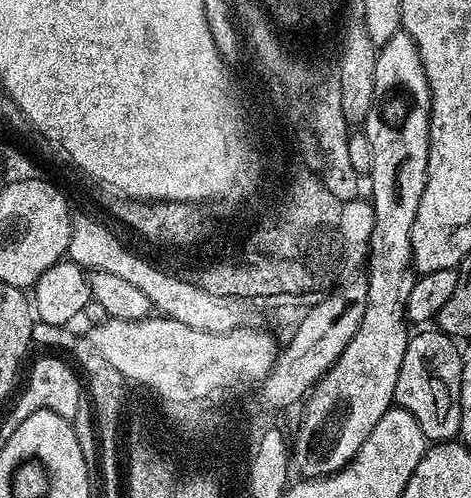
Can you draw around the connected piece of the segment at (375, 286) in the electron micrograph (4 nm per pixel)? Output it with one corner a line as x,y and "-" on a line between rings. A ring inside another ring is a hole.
400,29
393,37
389,37
389,41
385,41
383,47
376,50
373,77
373,99
361,124
361,134
369,141
369,149
373,149
369,202
375,213
375,224
372,227
369,254
371,276
365,279
367,308
353,341
349,341
341,357
311,388
302,404
303,416
295,431
295,443
293,439
293,463
296,468
299,466
300,476
312,479
331,475
353,461
361,445
365,445
365,437
373,433
373,425
377,425
377,421
385,417
387,410
395,403
397,373
401,373
401,360
405,358
409,338
407,298
409,293
413,293
417,278
411,262
411,230
417,217
417,205
421,205
421,193
425,189
427,176
431,90
413,37
409,37
406,31

